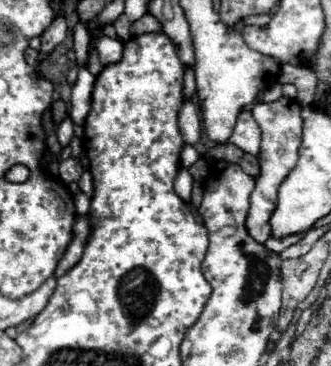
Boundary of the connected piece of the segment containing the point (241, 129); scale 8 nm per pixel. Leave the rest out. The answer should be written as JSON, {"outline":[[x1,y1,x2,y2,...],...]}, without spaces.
{"outline":[[243,110,237,118,235,130,229,138,231,144,235,144,237,148,241,148,247,154,257,156,259,154,259,144,261,144,261,130,259,124,255,122,255,118,251,116,249,110]]}

